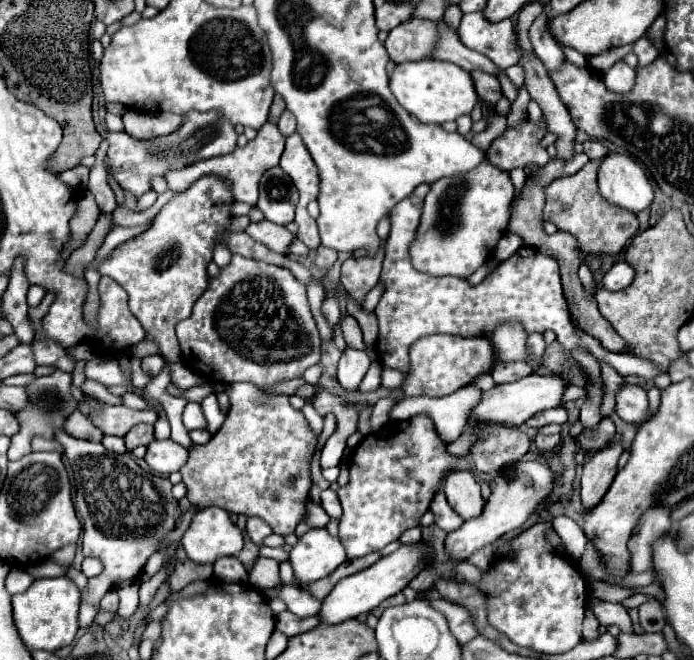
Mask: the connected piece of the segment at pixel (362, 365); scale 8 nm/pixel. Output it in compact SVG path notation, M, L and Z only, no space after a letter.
M348 347L342 353L342 359L338 363L338 381L346 391L354 391L358 389L362 377L366 375L370 367L370 355L366 351L360 349L352 349Z

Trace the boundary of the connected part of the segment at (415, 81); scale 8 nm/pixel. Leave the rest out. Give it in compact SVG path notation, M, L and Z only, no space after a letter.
M420 59L398 63L390 75L390 91L398 99L398 103L418 117L422 123L446 123L454 121L456 117L470 113L478 101L474 91L474 83L468 71L460 69L458 65L434 59Z

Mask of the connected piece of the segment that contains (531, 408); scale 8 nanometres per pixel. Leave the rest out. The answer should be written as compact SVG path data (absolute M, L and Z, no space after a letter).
M532 373L520 381L498 385L490 391L482 393L482 403L474 409L474 421L492 421L492 423L506 423L506 425L522 425L532 415L562 405L562 397L566 387L570 385L568 377L562 375L538 375Z

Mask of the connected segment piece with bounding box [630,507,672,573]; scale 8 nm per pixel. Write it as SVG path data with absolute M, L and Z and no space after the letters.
M650 507L642 519L638 521L632 537L630 537L630 559L632 573L648 571L652 565L652 543L668 533L672 527L670 509L666 507Z

